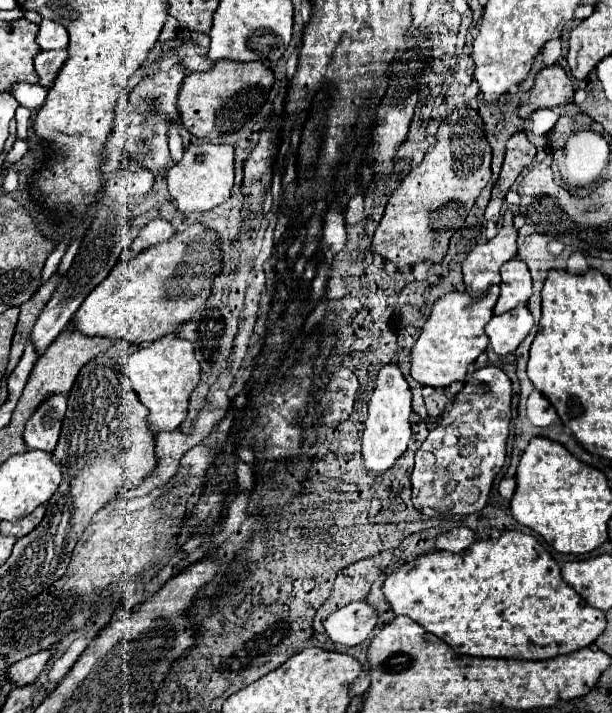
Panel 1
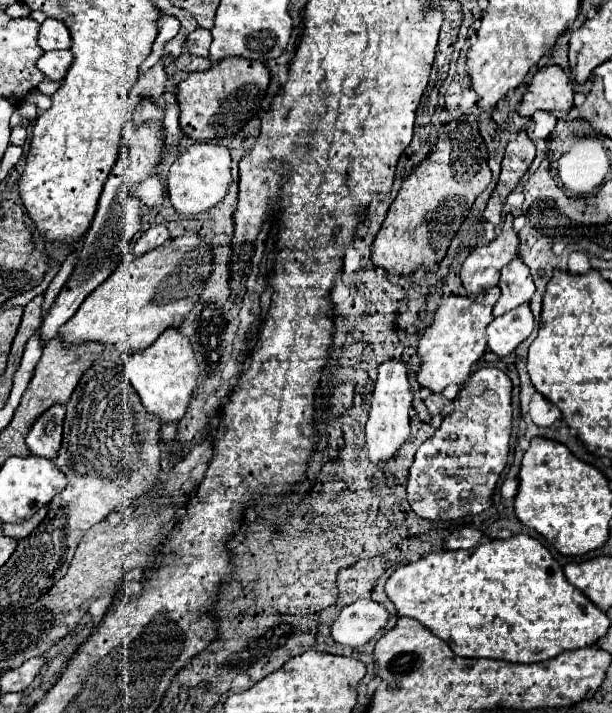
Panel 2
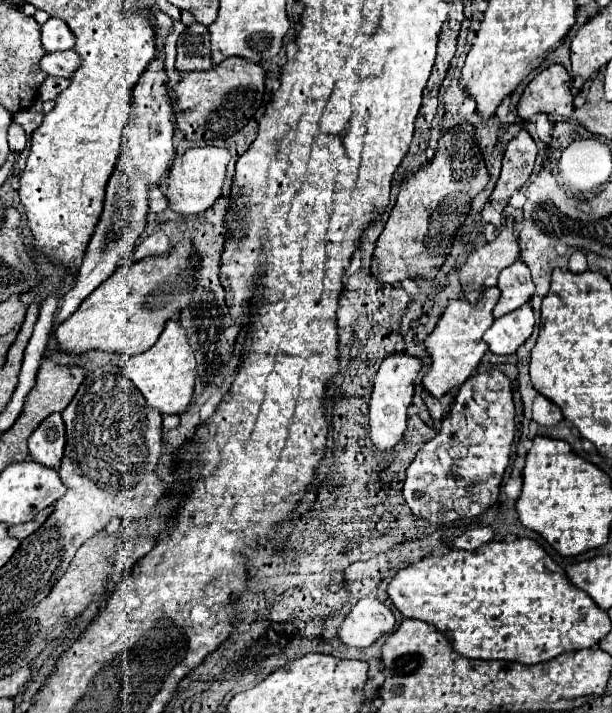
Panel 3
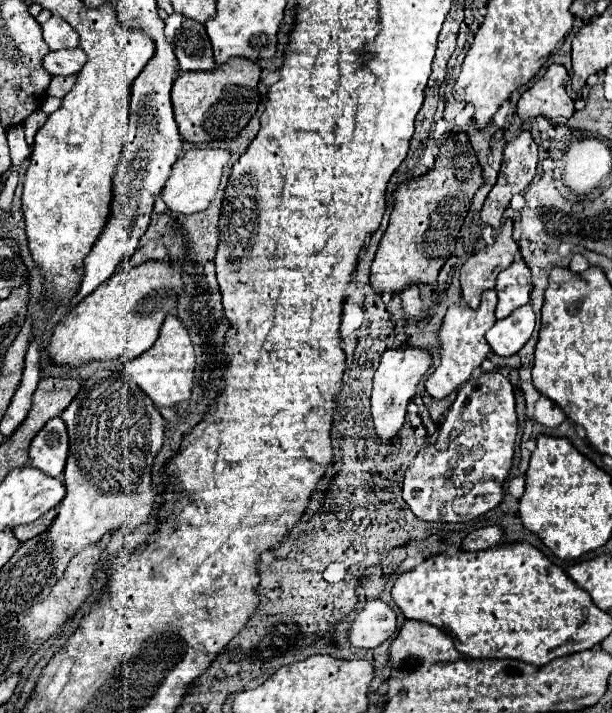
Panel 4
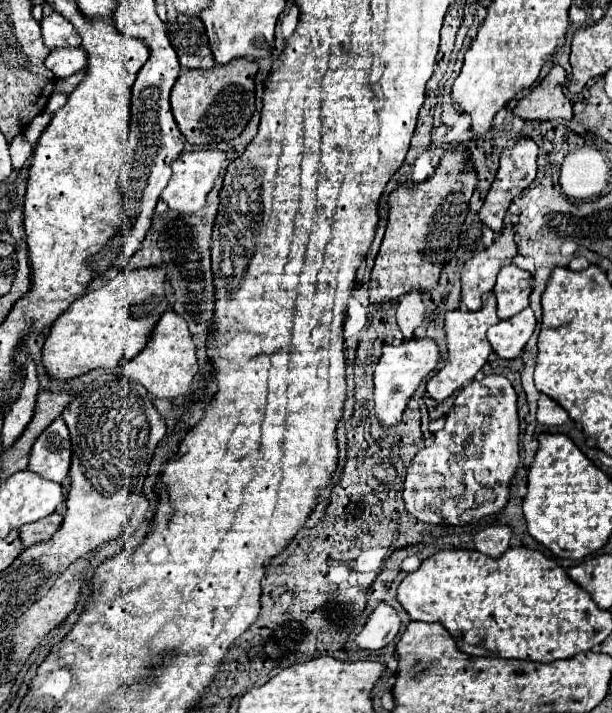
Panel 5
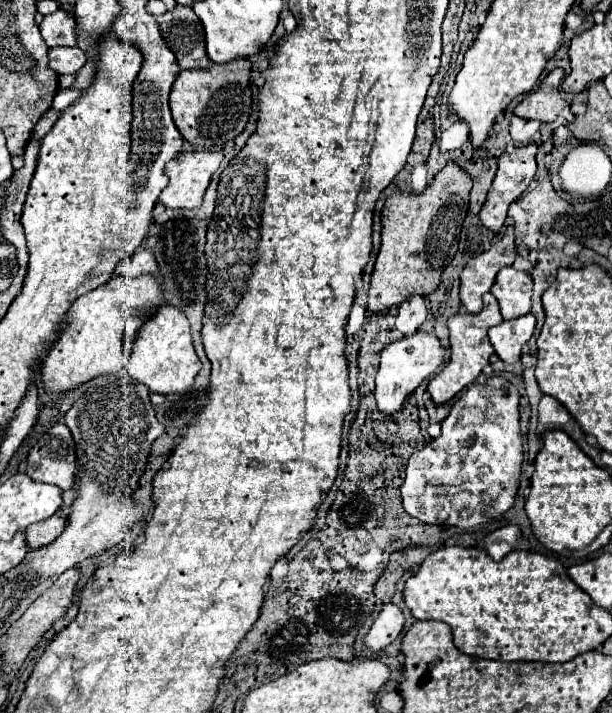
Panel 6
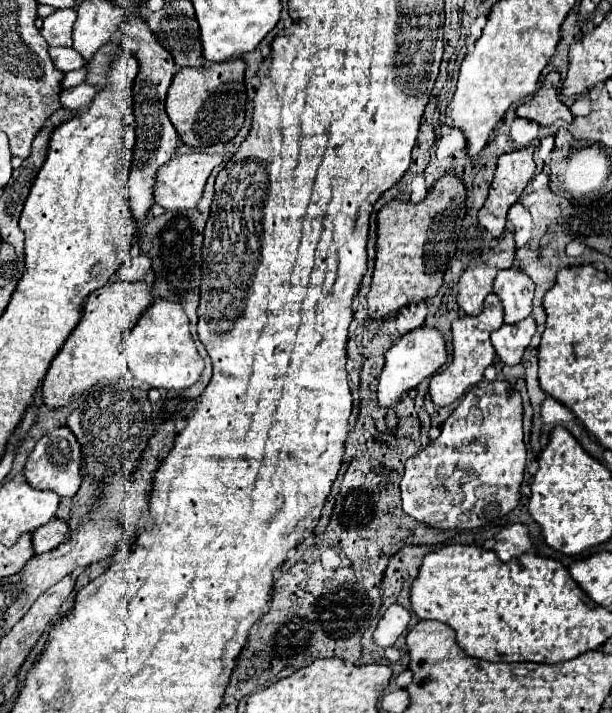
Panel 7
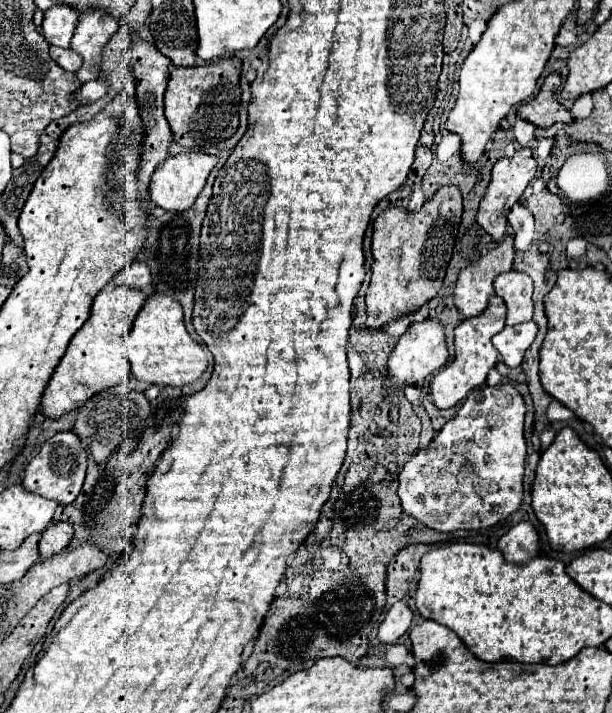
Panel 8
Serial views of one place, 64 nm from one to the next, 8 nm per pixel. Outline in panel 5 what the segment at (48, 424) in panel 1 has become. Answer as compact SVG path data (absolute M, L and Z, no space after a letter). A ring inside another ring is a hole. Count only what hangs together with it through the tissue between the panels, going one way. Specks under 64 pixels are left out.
M56 418L34 442L28 470L44 480L64 484L70 472L70 434L62 418Z

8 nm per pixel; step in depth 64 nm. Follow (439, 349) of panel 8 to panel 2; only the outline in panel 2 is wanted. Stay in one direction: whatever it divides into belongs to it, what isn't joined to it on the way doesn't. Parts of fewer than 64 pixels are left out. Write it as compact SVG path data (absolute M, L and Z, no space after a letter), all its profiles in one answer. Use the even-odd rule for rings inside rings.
M392 358L380 364L370 404L370 416L366 424L368 458L372 462L376 464L386 462L406 442L410 434L410 408L412 408L412 390L408 384L408 364L400 358Z

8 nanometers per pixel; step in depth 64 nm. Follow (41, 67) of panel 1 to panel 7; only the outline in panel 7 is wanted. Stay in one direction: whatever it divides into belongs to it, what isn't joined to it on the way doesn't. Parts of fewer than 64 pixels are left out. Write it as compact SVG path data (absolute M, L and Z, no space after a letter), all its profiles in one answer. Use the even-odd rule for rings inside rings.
M50 48L50 58L54 60L56 68L62 72L78 70L84 66L84 58L72 48Z

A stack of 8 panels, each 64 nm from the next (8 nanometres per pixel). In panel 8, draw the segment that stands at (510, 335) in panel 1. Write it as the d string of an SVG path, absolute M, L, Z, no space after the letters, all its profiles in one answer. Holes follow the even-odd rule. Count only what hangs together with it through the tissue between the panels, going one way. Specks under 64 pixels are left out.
M532 320L518 324L518 326L506 326L502 332L498 332L492 338L492 344L500 352L504 364L508 368L516 368L516 366L522 364L524 352L534 342L536 332L538 330L536 330L536 324Z

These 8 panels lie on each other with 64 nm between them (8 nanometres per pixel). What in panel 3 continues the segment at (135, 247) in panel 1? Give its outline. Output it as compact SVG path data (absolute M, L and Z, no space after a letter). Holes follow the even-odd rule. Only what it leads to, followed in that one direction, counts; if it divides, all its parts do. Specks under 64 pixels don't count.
M156 230L152 236L148 236L148 238L130 254L130 258L132 258L132 262L140 262L140 260L144 260L144 258L148 258L148 256L168 254L168 250L170 250L170 244L168 244L166 234L160 232L160 230Z

